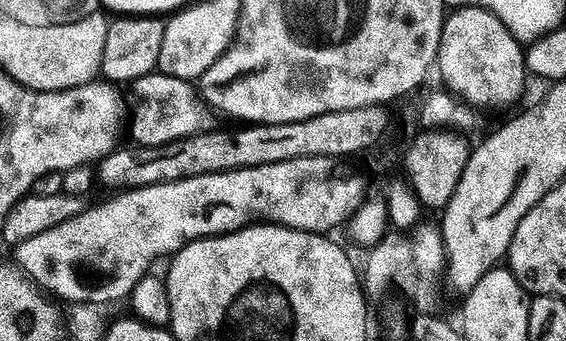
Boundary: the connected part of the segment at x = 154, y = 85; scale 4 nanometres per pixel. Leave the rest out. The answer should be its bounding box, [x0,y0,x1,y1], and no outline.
[131,73,215,147]

